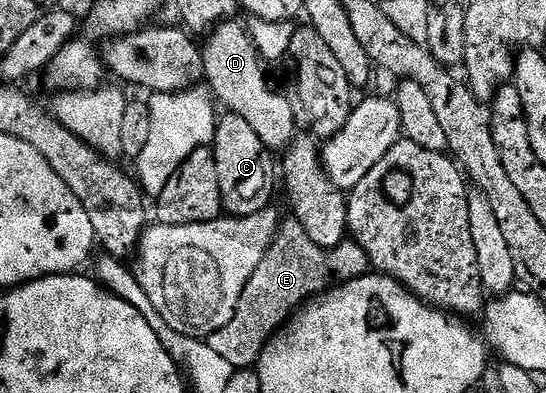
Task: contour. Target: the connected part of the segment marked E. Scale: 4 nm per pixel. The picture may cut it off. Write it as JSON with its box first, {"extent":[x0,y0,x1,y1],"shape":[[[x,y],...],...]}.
{"extent":[206,221,369,368],"shape":[[[281,221],[280,228],[276,232],[276,239],[272,241],[272,247],[266,252],[262,264],[258,264],[258,268],[254,268],[254,276],[250,276],[250,280],[242,292],[242,300],[238,300],[234,320],[230,320],[230,324],[226,324],[226,328],[211,334],[206,339],[208,346],[214,348],[214,352],[218,352],[218,356],[222,356],[222,360],[230,360],[230,364],[234,368],[255,367],[262,348],[266,348],[272,335],[285,322],[289,321],[308,299],[323,294],[331,287],[340,286],[343,282],[361,278],[363,274],[369,273],[369,270],[368,253],[354,240],[345,240],[342,245],[335,246],[333,250],[324,250],[314,240],[310,240],[310,236],[306,234],[306,228],[299,221]]]}

